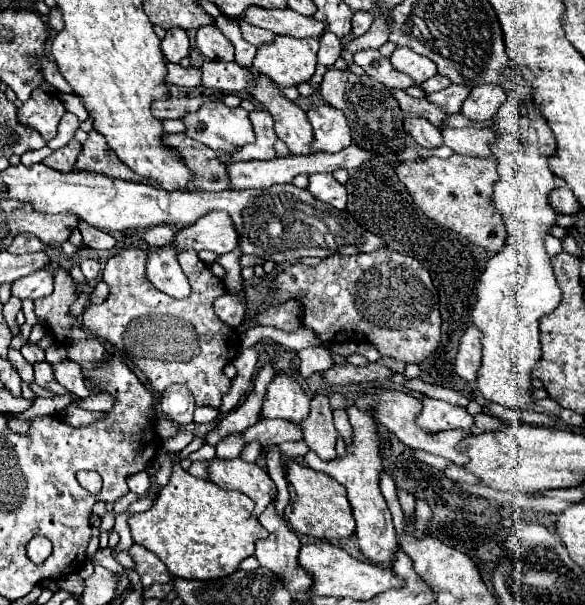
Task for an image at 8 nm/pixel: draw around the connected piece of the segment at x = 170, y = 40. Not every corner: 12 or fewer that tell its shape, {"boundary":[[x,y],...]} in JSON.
{"boundary":[[183,28],[167,30],[161,50],[167,62],[189,54],[189,38]]}

